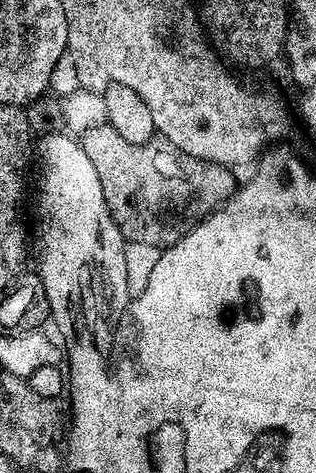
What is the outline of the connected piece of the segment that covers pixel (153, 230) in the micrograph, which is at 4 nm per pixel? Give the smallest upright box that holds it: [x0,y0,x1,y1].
[80,122,239,249]

